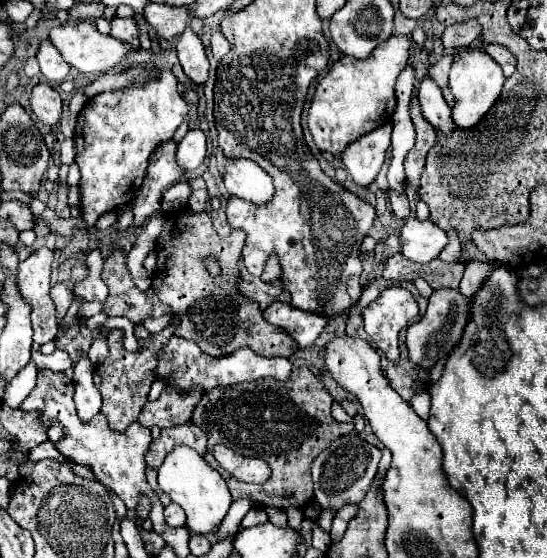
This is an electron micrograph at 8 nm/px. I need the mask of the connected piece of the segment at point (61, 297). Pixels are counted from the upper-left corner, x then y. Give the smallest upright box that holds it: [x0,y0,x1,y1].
[51,281,73,325]

